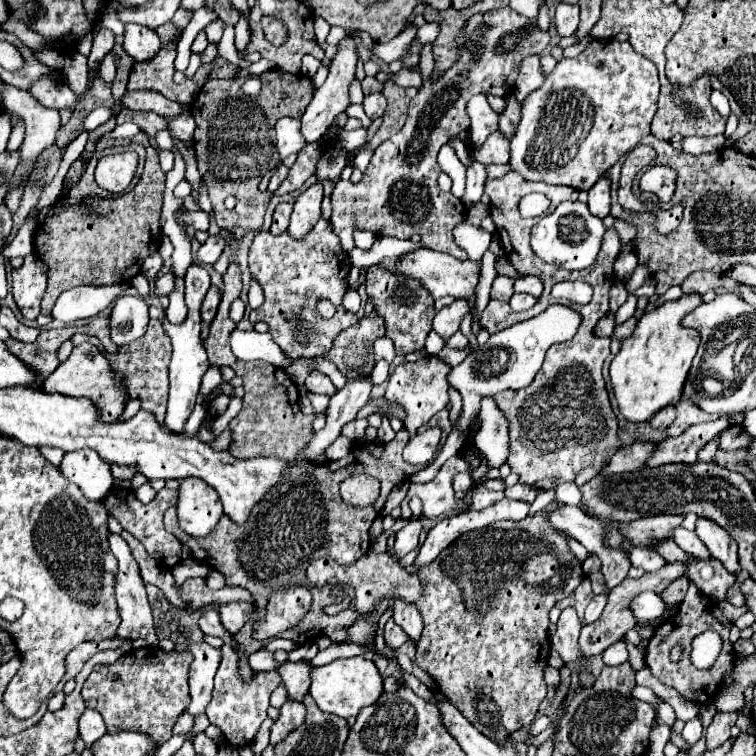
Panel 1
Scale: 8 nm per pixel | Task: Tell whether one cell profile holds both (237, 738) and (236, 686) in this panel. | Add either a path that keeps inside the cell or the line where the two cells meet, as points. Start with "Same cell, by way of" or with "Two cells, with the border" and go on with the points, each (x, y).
Same cell, by way of (240, 734)

